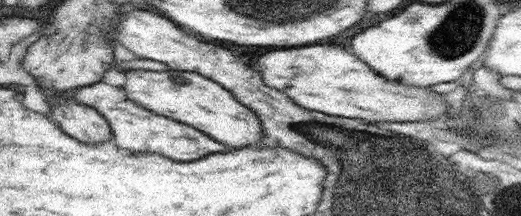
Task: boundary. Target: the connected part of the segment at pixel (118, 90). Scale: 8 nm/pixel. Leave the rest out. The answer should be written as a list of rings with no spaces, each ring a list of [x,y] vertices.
[[[104,81],[78,88],[74,98],[84,105],[96,108],[108,121],[119,148],[129,152],[160,153],[174,161],[194,161],[202,159],[211,153],[226,152],[233,149],[230,145],[220,143],[208,137],[204,132],[186,125],[174,118],[154,113],[138,104],[128,96],[126,88],[114,86]]]

